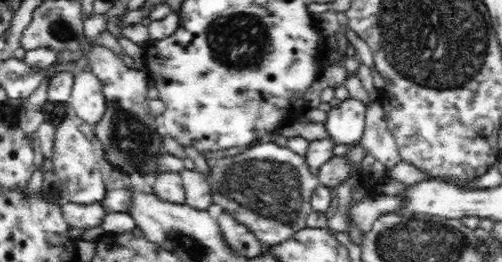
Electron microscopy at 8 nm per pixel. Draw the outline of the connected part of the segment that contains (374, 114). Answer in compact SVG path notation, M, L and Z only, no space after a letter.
M369 102L367 106L360 145L387 169L402 159L396 139L390 133L385 110L379 102Z

